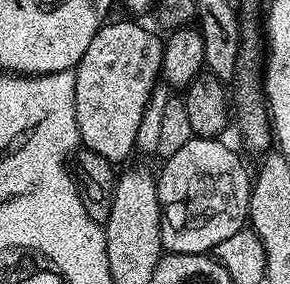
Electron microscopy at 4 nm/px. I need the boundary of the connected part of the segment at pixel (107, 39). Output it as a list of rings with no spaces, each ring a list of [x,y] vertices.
[[[107,22],[96,33],[96,37],[92,37],[92,45],[88,45],[74,71],[76,125],[81,146],[85,150],[100,153],[100,157],[115,165],[125,164],[125,159],[130,154],[135,154],[136,129],[140,129],[140,117],[144,117],[144,105],[148,103],[150,91],[160,79],[162,45],[161,38],[157,39],[148,28],[141,27],[138,23]]]

